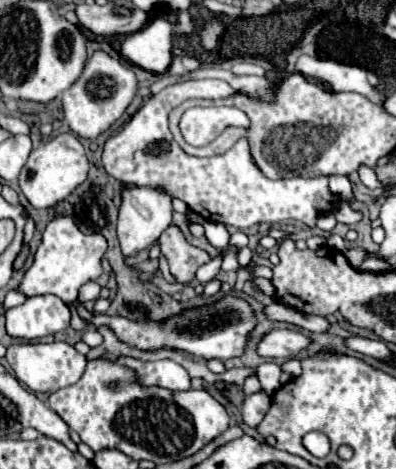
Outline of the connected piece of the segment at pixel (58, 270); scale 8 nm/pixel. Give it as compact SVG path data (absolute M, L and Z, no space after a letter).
M53 216L41 234L41 242L33 256L33 264L25 270L17 290L25 296L55 294L65 304L71 304L77 300L77 292L85 282L97 280L101 276L101 258L105 250L107 240L99 232L85 234L81 232L81 228L77 228L77 222L71 222L69 216Z

